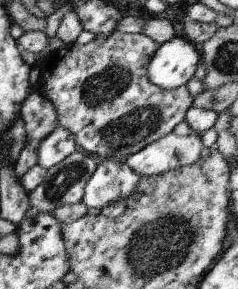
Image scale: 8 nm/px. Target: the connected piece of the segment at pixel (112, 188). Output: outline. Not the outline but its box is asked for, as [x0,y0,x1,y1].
[81,159,140,210]

